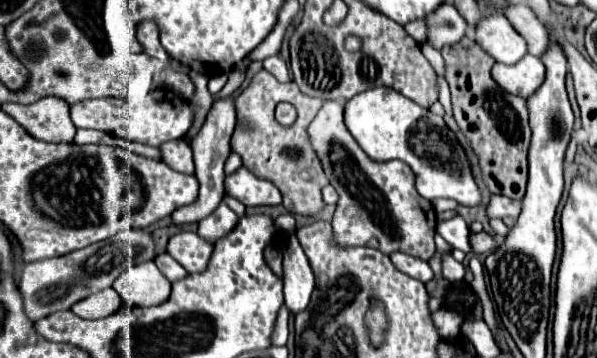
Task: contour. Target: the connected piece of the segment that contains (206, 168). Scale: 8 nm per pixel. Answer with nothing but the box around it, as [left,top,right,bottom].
[171,97,235,225]

